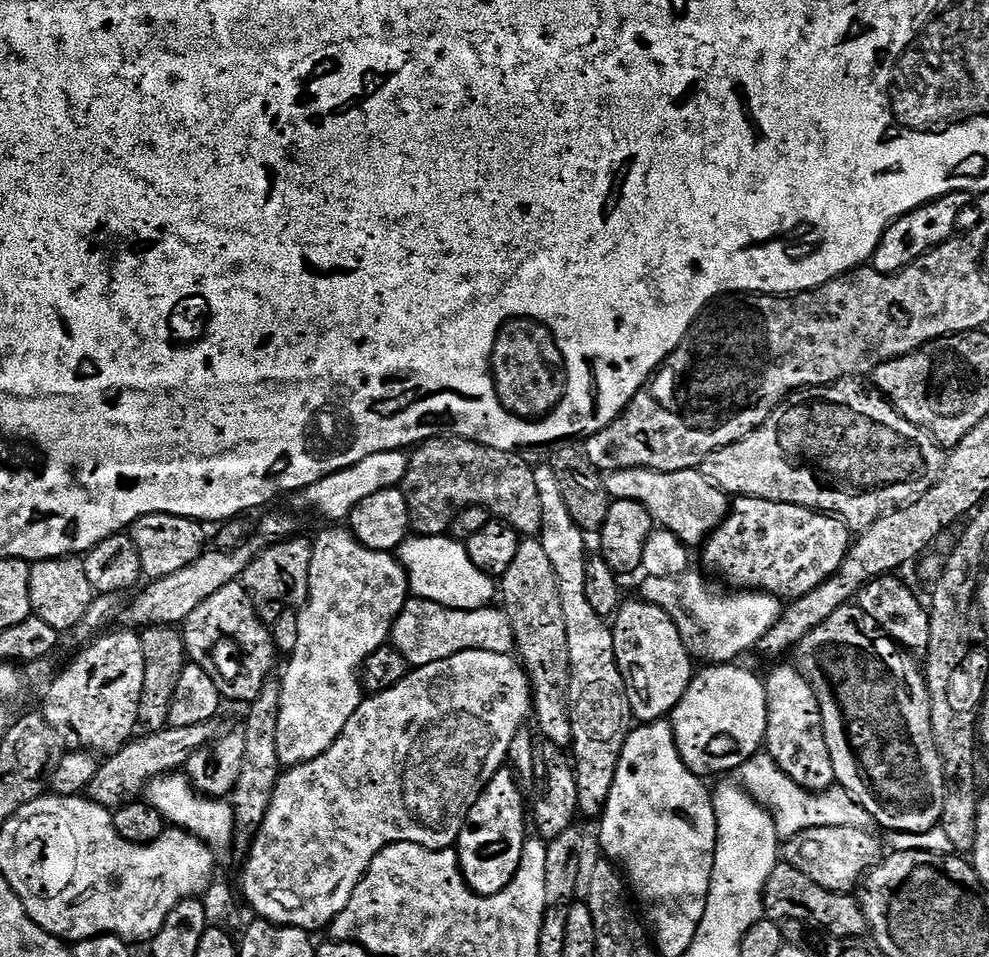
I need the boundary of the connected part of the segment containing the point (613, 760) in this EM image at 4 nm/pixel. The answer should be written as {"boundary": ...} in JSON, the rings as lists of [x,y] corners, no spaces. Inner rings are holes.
{"boundary":[[[544,462],[534,471],[534,486],[538,486],[538,502],[542,508],[542,526],[538,537],[540,545],[554,566],[558,590],[562,598],[562,614],[566,618],[566,638],[572,677],[568,683],[568,717],[572,723],[571,755],[574,757],[578,782],[578,812],[581,817],[599,818],[610,798],[614,774],[628,734],[634,727],[632,707],[614,658],[614,638],[605,617],[594,614],[586,598],[586,564],[584,554],[586,533],[570,518],[562,490],[551,463]],[[576,755],[576,756],[575,756]]]}

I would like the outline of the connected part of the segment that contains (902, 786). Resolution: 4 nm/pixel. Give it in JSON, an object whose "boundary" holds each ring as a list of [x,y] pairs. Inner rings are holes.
{"boundary":[[[845,606],[834,610],[826,622],[822,622],[812,631],[811,643],[820,644],[820,668],[824,671],[824,676],[828,679],[828,700],[823,705],[824,713],[824,737],[826,738],[826,750],[830,750],[830,762],[834,766],[836,784],[842,787],[852,796],[855,803],[861,804],[870,815],[873,816],[875,823],[881,828],[889,828],[892,834],[899,833],[927,833],[932,828],[939,825],[944,809],[944,770],[946,767],[945,757],[941,756],[938,750],[937,741],[934,738],[934,726],[930,722],[930,706],[932,699],[928,693],[928,682],[924,678],[921,665],[913,653],[903,649],[884,635],[884,632],[874,622],[874,618],[867,616],[858,606]]]}

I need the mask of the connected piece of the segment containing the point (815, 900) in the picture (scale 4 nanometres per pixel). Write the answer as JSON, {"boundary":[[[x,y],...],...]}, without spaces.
{"boundary":[[[785,862],[777,863],[776,869],[764,887],[764,912],[767,919],[783,922],[796,919],[801,926],[808,924],[812,928],[821,928],[821,933],[832,938],[860,938],[869,931],[868,920],[864,917],[864,910],[855,895],[842,892],[831,892],[818,882],[814,882],[798,866],[792,868]]]}

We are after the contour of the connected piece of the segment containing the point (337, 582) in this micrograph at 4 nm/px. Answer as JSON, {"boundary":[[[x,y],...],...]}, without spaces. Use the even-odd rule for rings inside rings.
{"boundary":[[[343,527],[329,528],[332,528],[329,532],[312,540],[308,600],[298,612],[298,646],[287,657],[288,669],[279,681],[281,702],[277,720],[288,720],[292,728],[296,728],[296,724],[308,724],[308,728],[304,728],[308,740],[300,740],[300,744],[308,744],[308,748],[288,748],[288,752],[300,756],[300,764],[311,761],[304,752],[312,752],[312,760],[321,756],[340,737],[346,722],[350,722],[362,699],[364,662],[389,643],[391,623],[410,599],[408,575],[393,553],[375,552],[362,546]]]}

